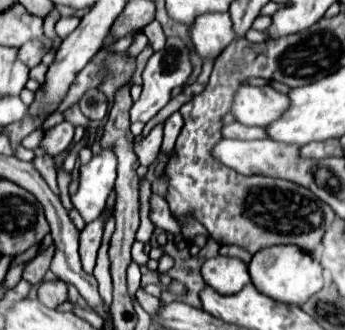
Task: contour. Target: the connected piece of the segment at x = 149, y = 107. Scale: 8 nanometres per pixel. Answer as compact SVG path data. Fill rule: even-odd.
M168 37L168 43L162 51L154 53L142 73L144 77L144 85L142 85L142 95L140 99L132 105L130 109L130 121L142 121L148 123L168 101L170 101L170 91L174 87L184 85L184 81L188 79L188 75L192 73L192 63L190 63L190 53L192 49L188 47L188 43L184 39L178 37Z

